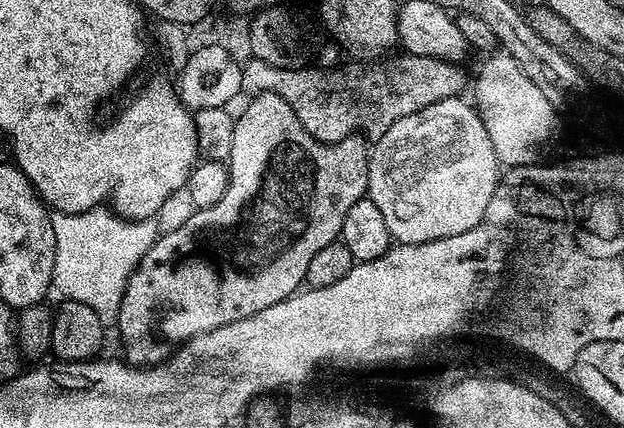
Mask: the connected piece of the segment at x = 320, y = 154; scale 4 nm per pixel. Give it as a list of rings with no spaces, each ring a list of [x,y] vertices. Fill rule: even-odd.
[[[258,92],[255,98],[250,100],[253,101],[241,113],[237,112],[235,116],[231,152],[227,159],[229,181],[227,188],[223,190],[223,198],[219,198],[215,206],[196,209],[192,213],[194,216],[187,217],[178,228],[173,228],[170,232],[162,231],[129,276],[127,286],[123,290],[121,305],[117,311],[115,327],[117,327],[118,334],[121,335],[121,344],[125,347],[124,359],[134,366],[152,366],[162,363],[173,355],[178,346],[186,344],[191,338],[215,330],[219,326],[227,326],[231,322],[251,318],[251,314],[259,314],[259,310],[267,310],[267,306],[275,306],[277,302],[283,302],[288,296],[292,296],[305,284],[307,265],[311,263],[311,258],[315,258],[315,253],[323,250],[323,246],[334,243],[340,237],[343,218],[347,218],[347,210],[351,210],[355,202],[366,199],[369,191],[370,149],[360,135],[354,134],[334,144],[325,144],[311,134],[307,134],[299,118],[295,118],[295,110],[291,110],[291,106],[287,106],[287,102],[279,98],[279,94]]]

